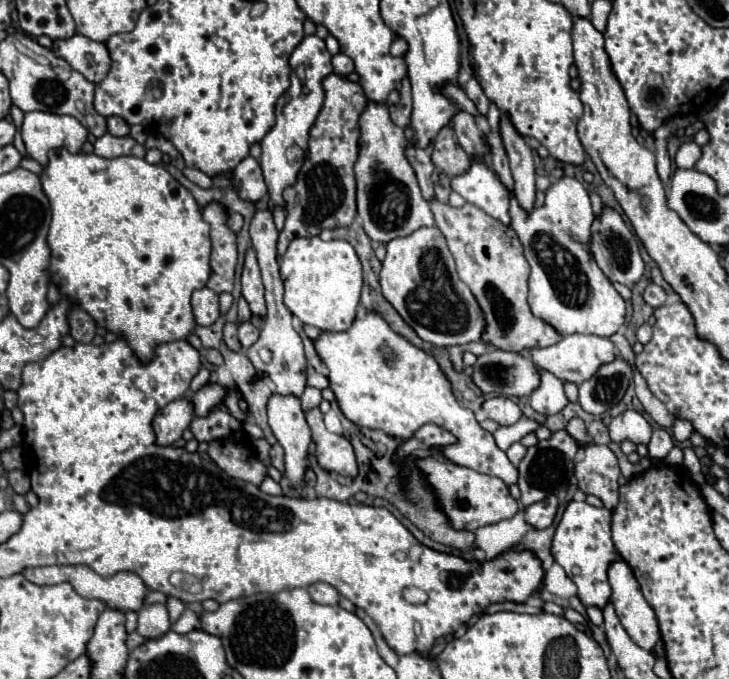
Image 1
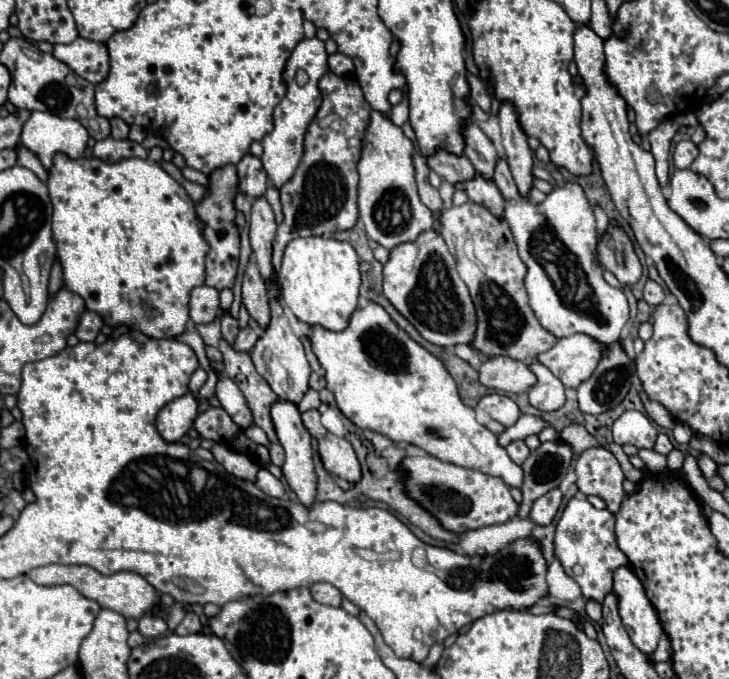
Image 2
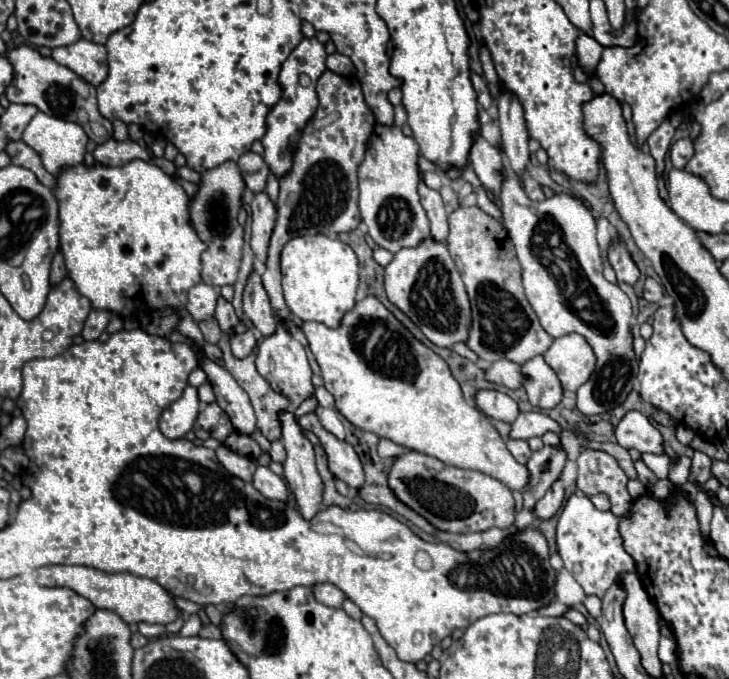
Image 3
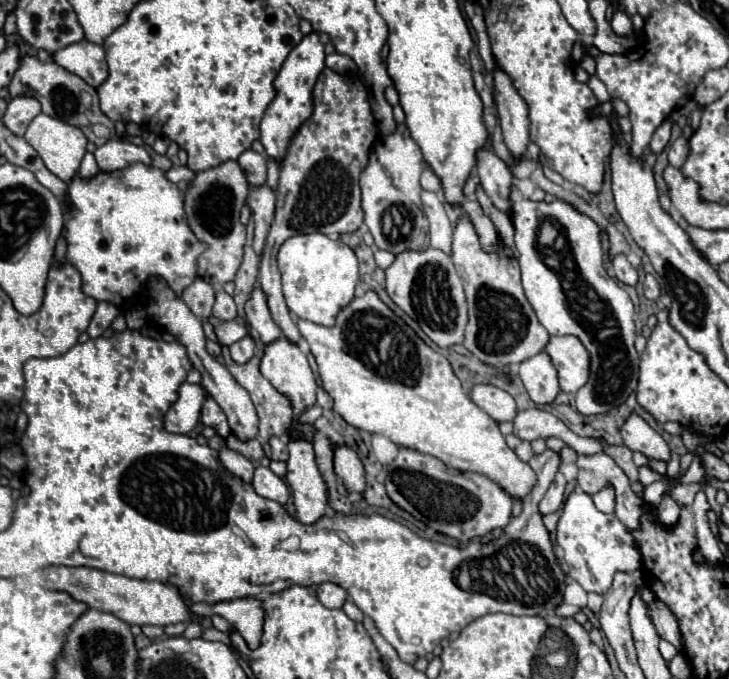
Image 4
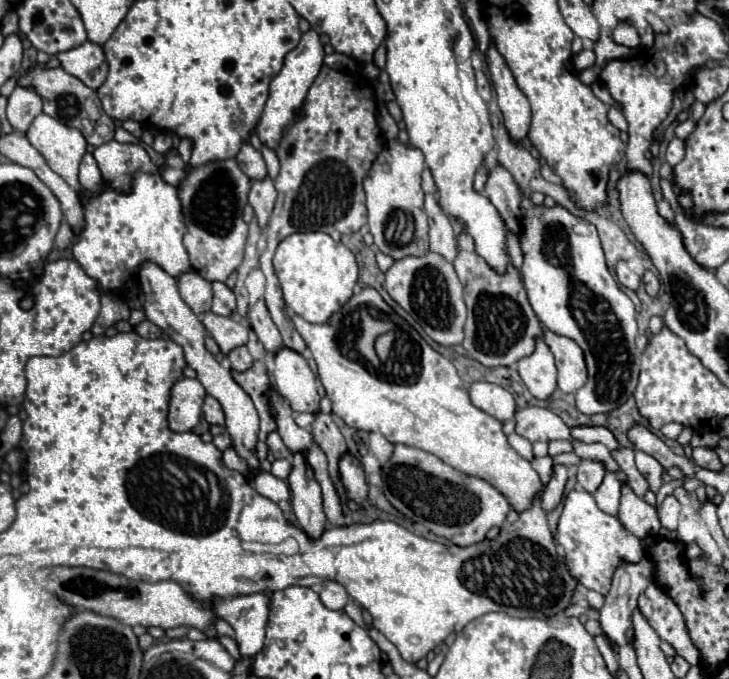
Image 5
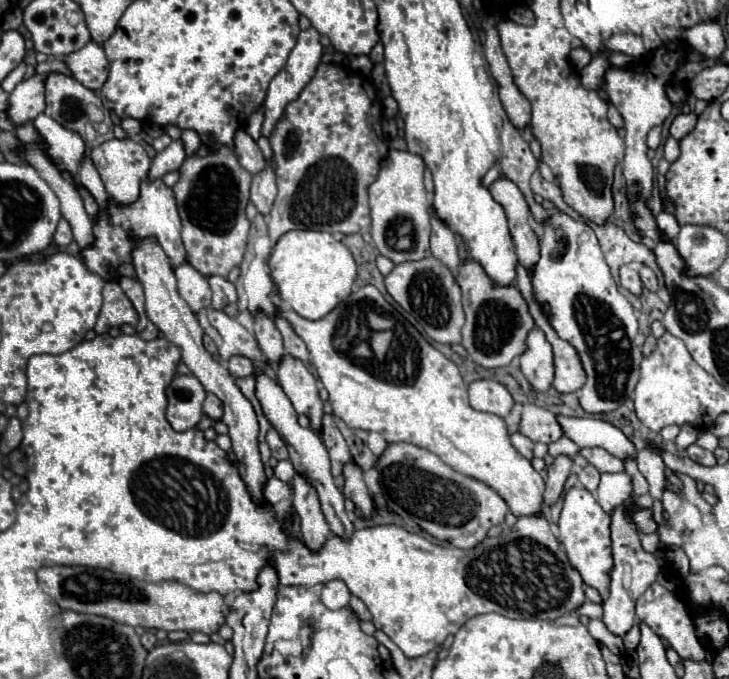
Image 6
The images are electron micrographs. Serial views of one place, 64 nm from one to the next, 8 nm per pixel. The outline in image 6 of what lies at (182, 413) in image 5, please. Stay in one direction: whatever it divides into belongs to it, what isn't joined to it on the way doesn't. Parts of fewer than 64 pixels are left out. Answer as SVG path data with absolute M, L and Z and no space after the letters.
M192 374L174 376L170 386L166 388L166 398L168 398L166 418L174 430L178 432L190 430L200 422L206 392L196 376Z

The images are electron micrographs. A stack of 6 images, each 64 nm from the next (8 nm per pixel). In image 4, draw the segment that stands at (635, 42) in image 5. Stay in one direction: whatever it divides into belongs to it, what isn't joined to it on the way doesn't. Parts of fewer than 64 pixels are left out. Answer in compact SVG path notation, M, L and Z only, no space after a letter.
M616 8L616 12L614 12L612 30L614 30L618 36L632 36L632 34L634 34L634 26L632 26L628 14L626 14L622 8Z

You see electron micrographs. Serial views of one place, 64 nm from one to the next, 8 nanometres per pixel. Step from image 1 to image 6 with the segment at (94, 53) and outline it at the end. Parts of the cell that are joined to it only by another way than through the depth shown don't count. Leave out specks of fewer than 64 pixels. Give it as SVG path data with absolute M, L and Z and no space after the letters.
M88 42L82 50L68 54L64 62L74 78L90 90L100 90L108 78L108 60L102 46L96 42Z

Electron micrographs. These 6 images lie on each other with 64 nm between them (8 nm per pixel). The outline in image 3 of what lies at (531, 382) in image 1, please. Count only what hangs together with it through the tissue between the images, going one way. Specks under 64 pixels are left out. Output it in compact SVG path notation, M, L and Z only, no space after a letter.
M498 360L494 362L488 370L486 370L486 378L490 382L496 382L496 384L502 384L506 388L520 388L522 382L524 382L524 376L520 374L520 368L510 362L510 360Z

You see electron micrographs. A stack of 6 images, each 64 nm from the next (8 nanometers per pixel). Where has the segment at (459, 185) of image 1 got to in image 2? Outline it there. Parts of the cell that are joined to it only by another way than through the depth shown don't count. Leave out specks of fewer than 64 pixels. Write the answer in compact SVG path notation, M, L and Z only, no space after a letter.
M476 174L474 180L456 184L456 188L466 190L468 198L472 198L474 202L478 202L478 204L482 204L484 208L488 208L494 216L502 218L502 212L504 212L504 198L502 198L498 186L496 186L492 180L484 180L480 174Z

